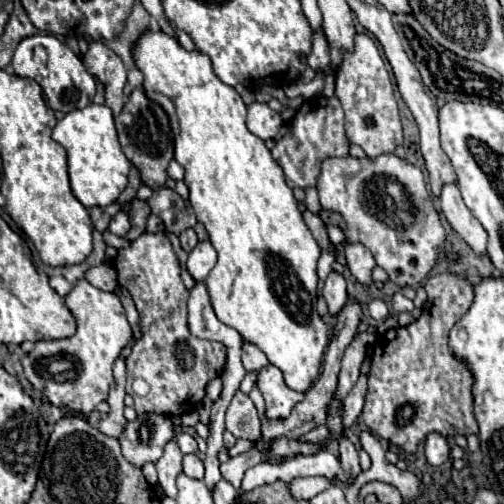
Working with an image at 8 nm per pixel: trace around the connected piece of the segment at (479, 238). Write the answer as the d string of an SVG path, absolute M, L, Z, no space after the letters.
M445 185L441 191L441 209L449 225L465 239L465 243L479 255L487 257L487 231L483 225L467 211L457 185Z

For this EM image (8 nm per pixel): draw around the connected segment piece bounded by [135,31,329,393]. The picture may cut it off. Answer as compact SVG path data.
M147 31L145 35L139 37L137 45L135 45L135 65L143 71L145 75L145 81L143 81L143 87L147 91L147 97L149 99L155 99L155 103L159 103L169 119L171 119L171 129L175 131L175 159L179 165L183 165L185 169L185 185L189 187L189 201L191 201L191 207L195 209L195 215L197 215L197 221L201 221L207 229L207 235L209 235L209 241L211 245L215 247L219 259L217 259L217 265L211 269L209 277L205 279L205 285L209 289L209 297L211 297L211 303L213 303L213 309L215 309L215 315L229 327L233 327L247 343L253 343L257 345L269 359L271 365L279 367L281 373L283 373L283 379L287 383L287 387L295 389L295 391L301 391L305 393L313 383L315 379L319 377L319 371L321 371L321 363L323 363L323 355L325 355L325 349L327 349L327 343L329 343L329 327L327 323L323 321L323 317L317 313L317 261L321 257L321 247L319 243L315 241L313 233L309 231L309 227L305 225L303 221L303 215L299 213L297 209L297 201L293 197L293 191L287 187L285 183L285 177L283 177L283 171L281 167L273 161L271 157L271 151L265 147L265 143L253 135L247 125L245 125L245 103L241 101L241 97L237 95L237 91L225 83L221 83L217 79L217 75L213 73L211 69L211 61L207 59L207 55L199 53L199 51L185 51L173 37L165 35L165 33L151 33Z

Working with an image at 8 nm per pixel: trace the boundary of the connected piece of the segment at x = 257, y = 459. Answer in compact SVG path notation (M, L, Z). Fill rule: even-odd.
M251 449L251 451L247 451L247 453L243 453L243 455L237 455L237 457L229 459L227 463L221 463L221 475L223 475L223 479L229 481L235 489L239 489L239 487L241 487L243 473L245 473L249 467L253 467L253 465L257 465L257 463L261 463L261 461L263 461L263 453L261 453L259 449Z

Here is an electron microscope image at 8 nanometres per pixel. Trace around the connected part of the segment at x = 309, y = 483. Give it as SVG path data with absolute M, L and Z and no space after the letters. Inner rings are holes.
M297 477L293 479L287 489L291 493L293 499L311 499L315 497L317 493L321 493L323 489L327 489L333 481L327 479L327 477L317 477L317 479L303 479L303 477Z

